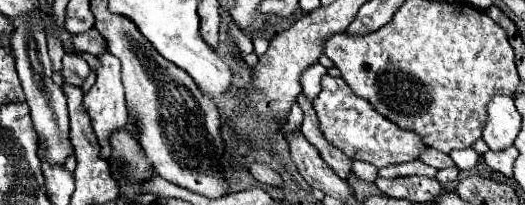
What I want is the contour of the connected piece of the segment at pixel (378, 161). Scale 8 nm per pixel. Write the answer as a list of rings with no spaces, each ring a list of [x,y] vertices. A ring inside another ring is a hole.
[[[330,75],[322,77],[322,91],[312,101],[312,105],[324,137],[332,145],[342,149],[350,159],[360,159],[372,163],[374,167],[386,167],[414,161],[426,149],[426,145],[414,131],[404,131],[396,123],[388,121],[372,107],[372,103],[368,103],[368,99],[354,95],[354,91],[344,83],[344,79],[334,79]]]

